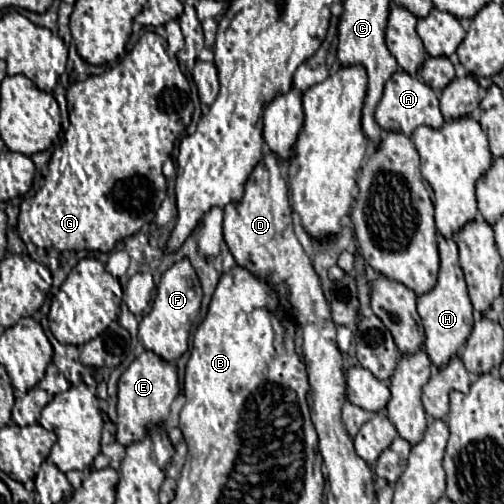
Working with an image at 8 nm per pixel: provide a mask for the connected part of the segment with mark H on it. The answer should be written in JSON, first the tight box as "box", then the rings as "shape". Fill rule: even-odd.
{"box":[417,235,473,367],"shape":[[[439,235],[437,239],[439,239],[439,259],[441,259],[439,277],[431,291],[417,297],[417,311],[425,327],[425,351],[437,367],[443,367],[463,347],[463,341],[467,341],[473,325],[473,307],[467,295],[463,271],[459,267],[455,241],[443,235]]]}

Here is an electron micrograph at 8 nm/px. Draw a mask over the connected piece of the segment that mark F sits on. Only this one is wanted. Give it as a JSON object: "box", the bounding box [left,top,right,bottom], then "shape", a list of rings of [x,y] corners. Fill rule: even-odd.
{"box":[139,259,203,363],"shape":[[[181,259],[171,269],[167,269],[159,281],[153,309],[139,323],[139,339],[141,339],[143,347],[147,351],[159,355],[163,361],[169,361],[169,363],[177,361],[189,347],[187,345],[189,331],[191,331],[195,315],[201,307],[201,297],[203,297],[203,291],[201,291],[199,279],[187,259]]]}

